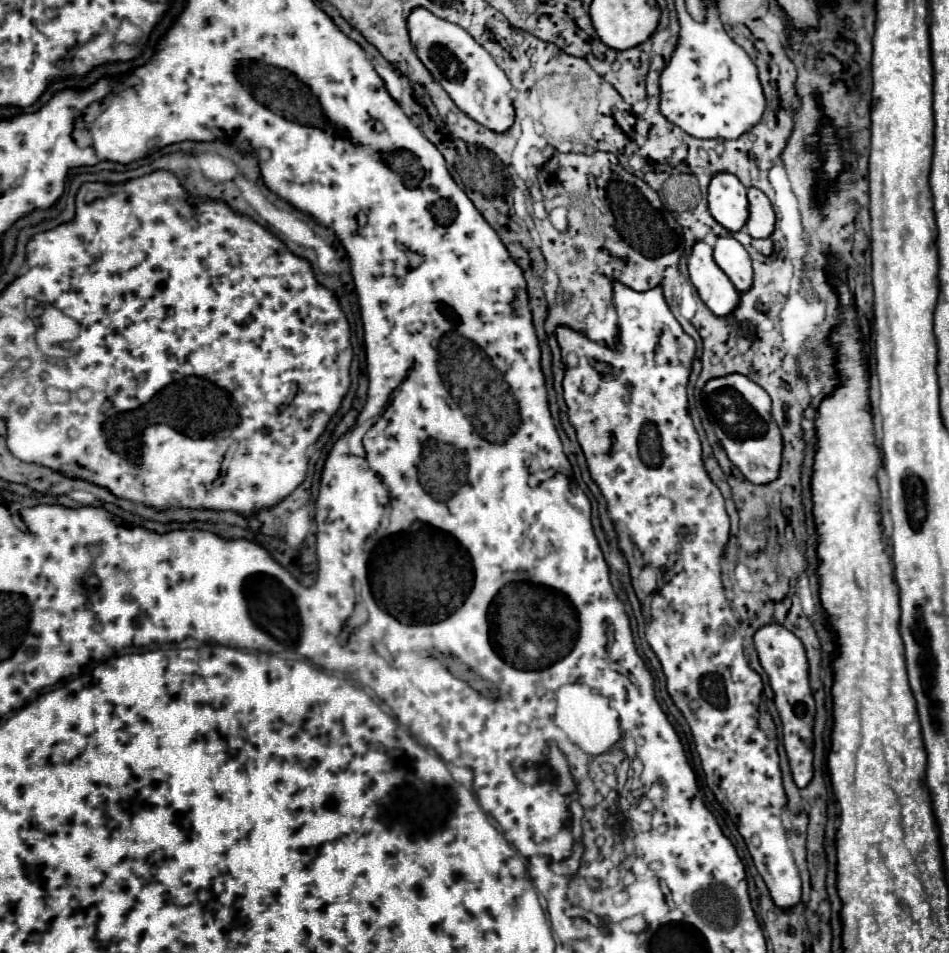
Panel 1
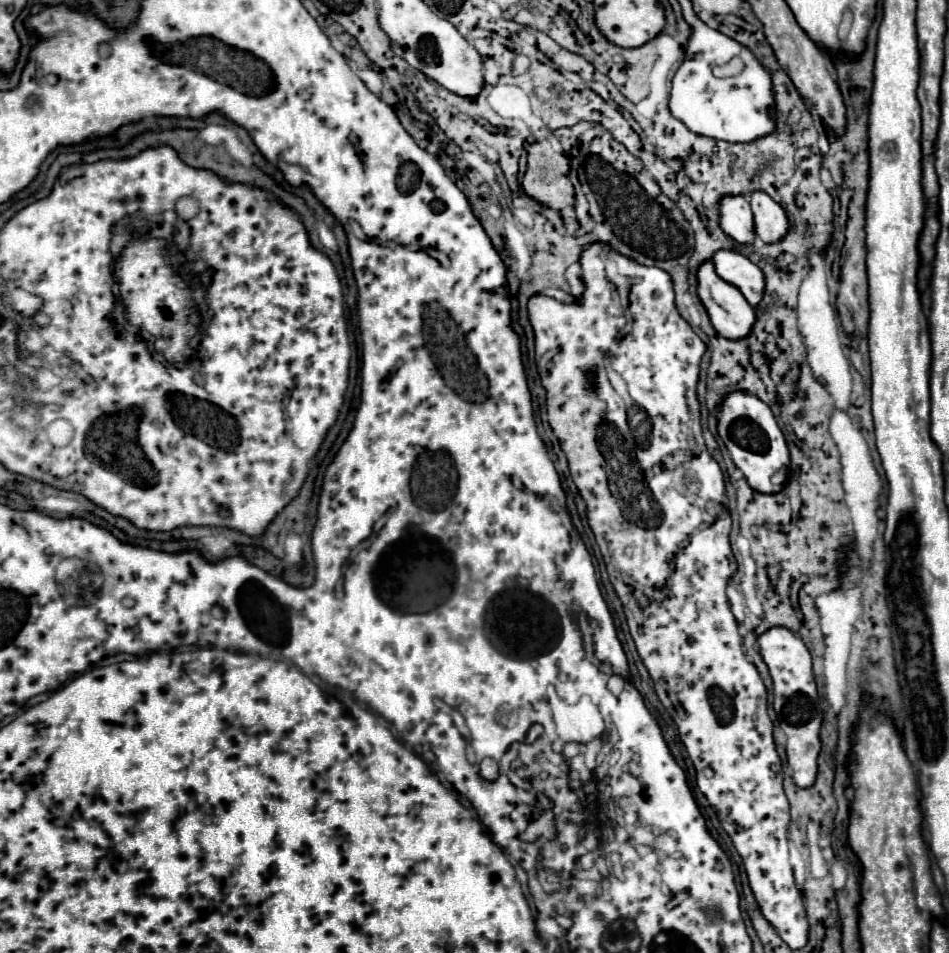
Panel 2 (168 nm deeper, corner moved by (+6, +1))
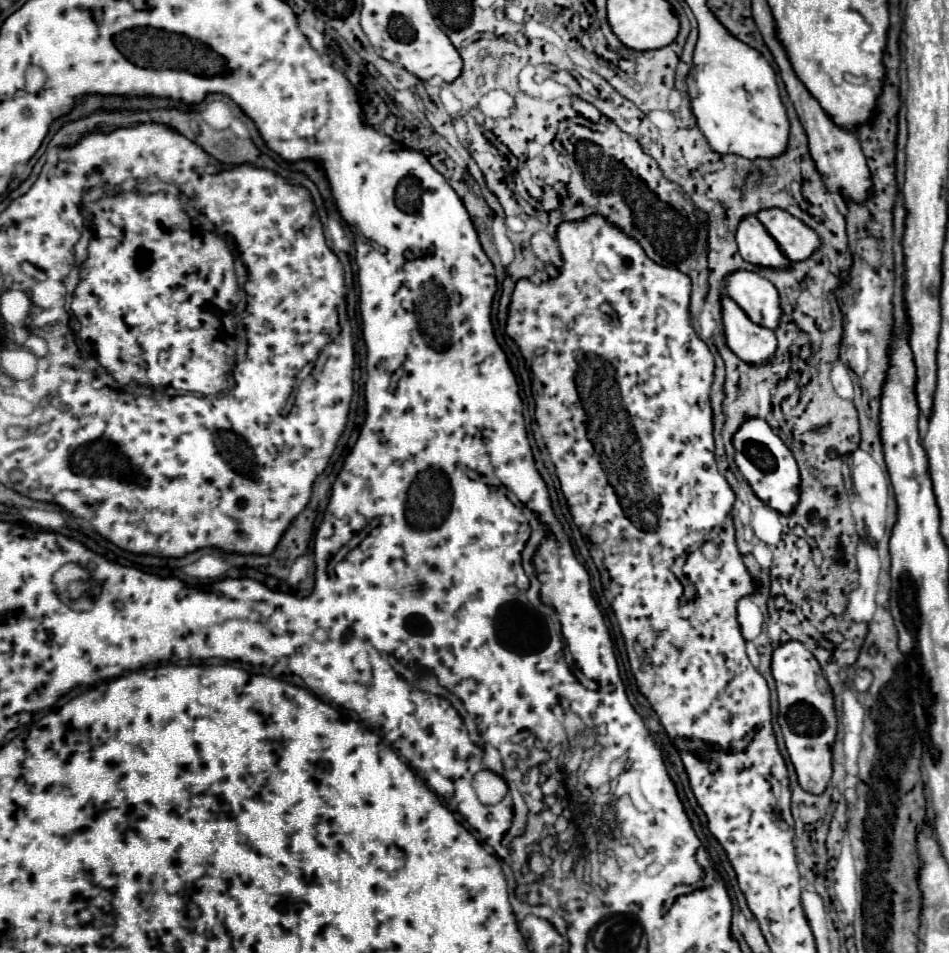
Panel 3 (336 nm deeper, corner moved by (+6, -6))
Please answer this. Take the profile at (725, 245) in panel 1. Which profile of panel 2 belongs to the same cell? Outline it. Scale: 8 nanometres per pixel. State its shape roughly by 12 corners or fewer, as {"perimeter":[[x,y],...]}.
{"perimeter":[[717,251],[717,275],[757,307],[765,275],[737,251]]}

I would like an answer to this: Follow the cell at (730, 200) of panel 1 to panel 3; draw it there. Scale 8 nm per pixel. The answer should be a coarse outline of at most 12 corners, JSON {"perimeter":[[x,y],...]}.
{"perimeter":[[753,214],[735,238],[743,260],[787,268],[777,242]]}

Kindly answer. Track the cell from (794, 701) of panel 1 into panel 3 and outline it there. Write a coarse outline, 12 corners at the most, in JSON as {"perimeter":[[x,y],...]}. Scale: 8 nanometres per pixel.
{"perimeter":[[797,640],[773,650],[785,746],[799,786],[831,780],[837,714]]}

